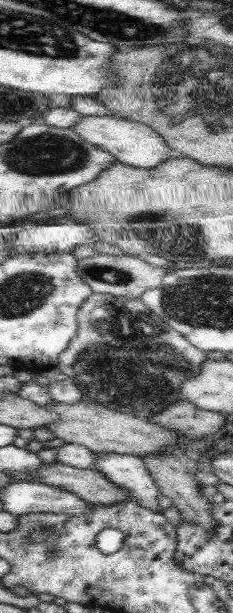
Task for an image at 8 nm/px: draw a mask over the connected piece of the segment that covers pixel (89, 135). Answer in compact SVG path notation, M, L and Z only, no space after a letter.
M81 116L81 119L68 128L71 132L79 135L83 141L97 145L99 149L106 151L114 157L117 162L132 166L133 168L149 169L162 163L168 157L182 157L179 151L171 151L159 134L147 125L135 121L125 120L117 116Z

